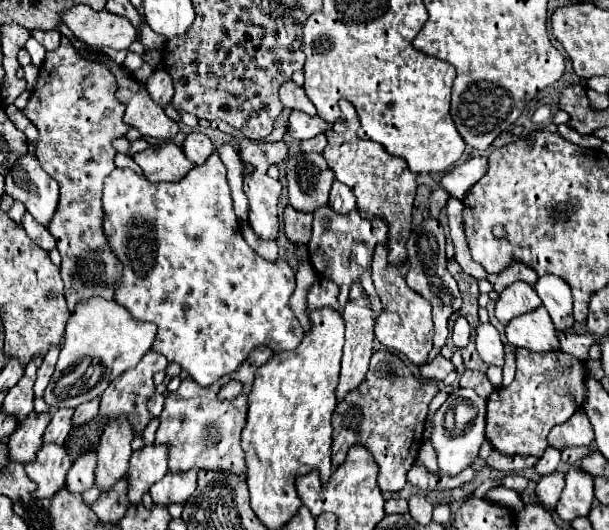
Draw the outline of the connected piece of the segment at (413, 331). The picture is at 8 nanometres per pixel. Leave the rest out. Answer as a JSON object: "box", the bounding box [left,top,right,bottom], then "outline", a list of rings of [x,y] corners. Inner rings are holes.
{"box":[371,244,433,366],"outline":[[[379,244],[375,248],[371,264],[373,284],[383,302],[383,310],[375,322],[375,336],[383,346],[405,354],[413,364],[421,366],[427,362],[427,354],[433,348],[433,322],[429,302],[425,302],[425,298],[421,298],[419,294],[413,294],[413,290],[409,290],[409,286],[405,284],[403,274],[397,274],[397,270],[387,264],[387,252],[387,246]]]}

